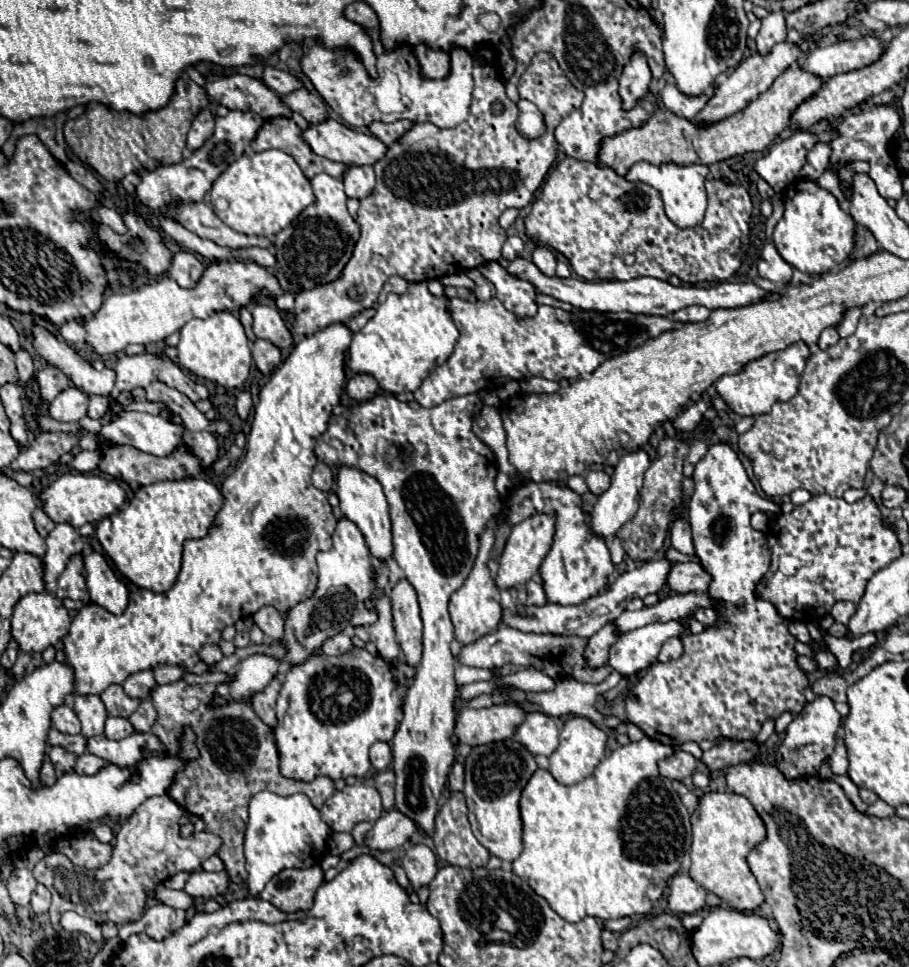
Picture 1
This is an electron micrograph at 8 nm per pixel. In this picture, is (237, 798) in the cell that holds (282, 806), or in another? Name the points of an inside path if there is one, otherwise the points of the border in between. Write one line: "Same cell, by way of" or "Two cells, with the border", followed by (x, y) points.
Two cells, with the border (246, 828), (249, 821), (247, 808), (250, 799), (260, 793), (260, 791), (268, 790), (281, 796), (304, 794), (309, 799)

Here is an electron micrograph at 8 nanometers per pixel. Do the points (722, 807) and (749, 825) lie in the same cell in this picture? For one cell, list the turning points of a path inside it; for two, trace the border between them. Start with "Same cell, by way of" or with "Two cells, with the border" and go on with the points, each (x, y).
Same cell, by way of (742, 827)

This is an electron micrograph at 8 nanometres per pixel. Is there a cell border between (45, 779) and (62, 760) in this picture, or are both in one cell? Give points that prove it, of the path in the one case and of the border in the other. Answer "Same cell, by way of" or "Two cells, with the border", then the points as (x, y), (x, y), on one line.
Two cells, with the border (47, 757), (52, 762), (55, 772), (58, 775)

